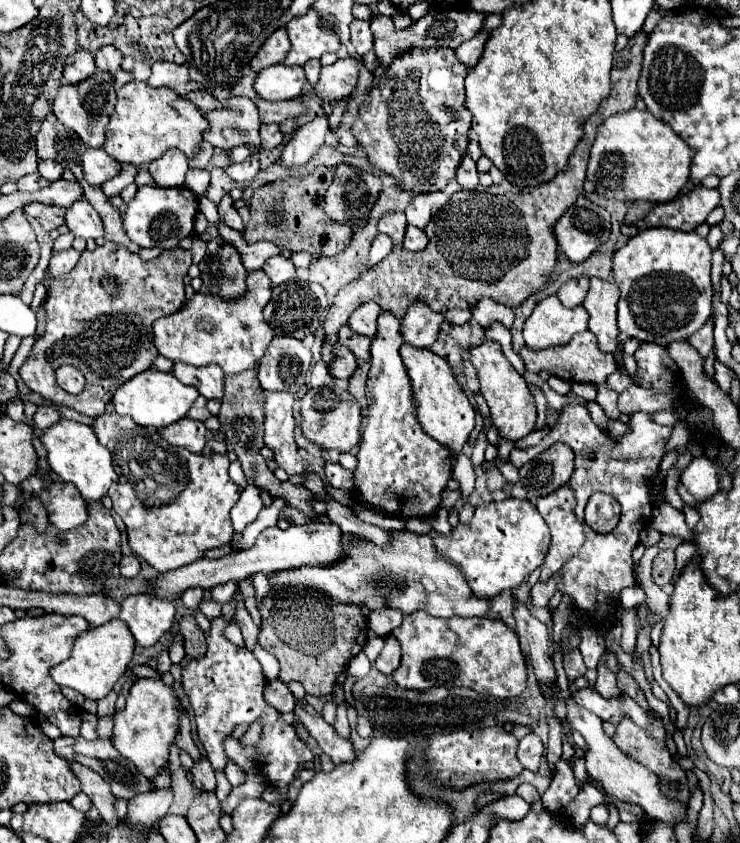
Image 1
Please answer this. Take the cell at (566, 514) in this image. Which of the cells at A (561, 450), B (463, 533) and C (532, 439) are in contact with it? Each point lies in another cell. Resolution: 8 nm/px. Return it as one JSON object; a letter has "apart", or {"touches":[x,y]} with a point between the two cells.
{"A":{"touches":[551,493]},"B":{"touches":[548,529]},"C":"apart"}

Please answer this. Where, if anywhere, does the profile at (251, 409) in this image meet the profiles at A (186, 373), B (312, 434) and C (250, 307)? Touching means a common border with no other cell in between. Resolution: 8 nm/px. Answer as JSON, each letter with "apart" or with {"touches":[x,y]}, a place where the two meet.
{"A":{"touches":[223,387]},"B":"apart","C":{"touches":[241,371]}}

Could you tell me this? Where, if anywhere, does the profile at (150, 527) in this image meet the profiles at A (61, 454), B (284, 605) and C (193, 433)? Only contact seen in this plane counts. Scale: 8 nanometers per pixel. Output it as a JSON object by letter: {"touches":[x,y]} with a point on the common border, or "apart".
{"A":{"touches":[111,454]},"B":"apart","C":{"touches":[181,446]}}

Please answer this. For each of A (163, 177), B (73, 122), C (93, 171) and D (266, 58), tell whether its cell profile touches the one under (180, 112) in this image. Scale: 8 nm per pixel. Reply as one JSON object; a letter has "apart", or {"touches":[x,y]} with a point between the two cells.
{"A":{"touches":[166,150]},"B":{"touches":[109,117]},"C":{"touches":[110,156]},"D":"apart"}

